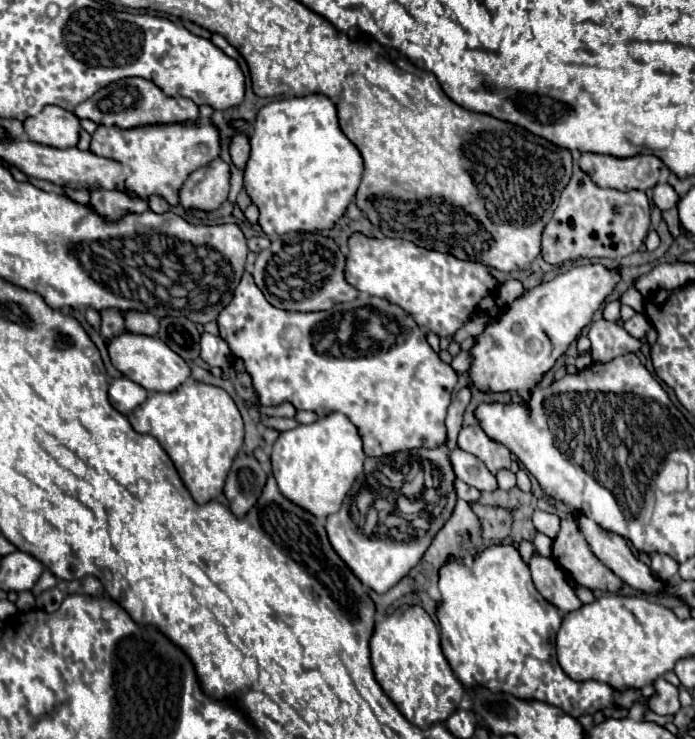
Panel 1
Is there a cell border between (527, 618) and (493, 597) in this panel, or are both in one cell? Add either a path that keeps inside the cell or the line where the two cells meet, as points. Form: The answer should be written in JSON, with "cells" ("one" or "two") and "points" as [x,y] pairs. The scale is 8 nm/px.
{"cells":"one","points":[[509,611]]}

